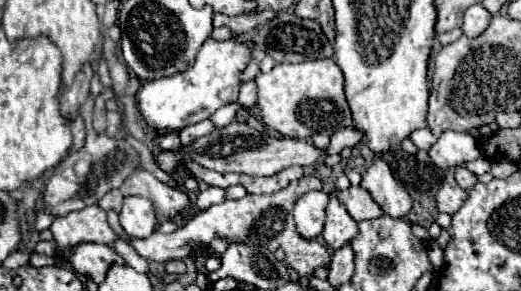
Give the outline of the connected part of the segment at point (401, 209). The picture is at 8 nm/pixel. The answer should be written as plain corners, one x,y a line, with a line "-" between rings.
374,156
374,160
362,172
360,186
366,188
382,206
382,210
392,218
402,218
412,208
410,194
394,180
390,166
380,156

